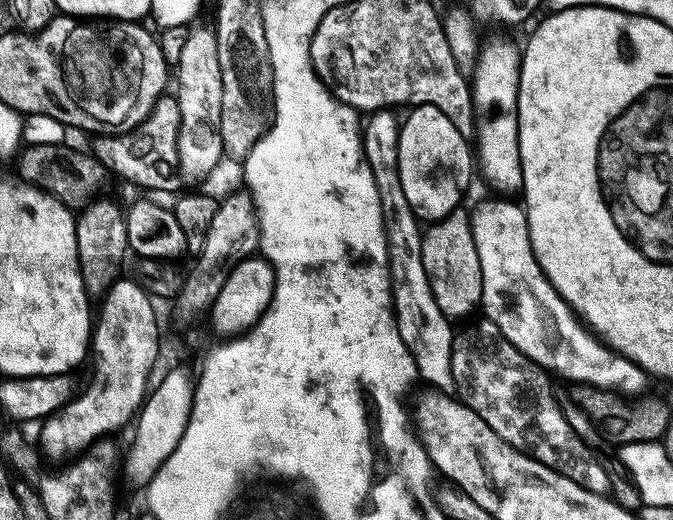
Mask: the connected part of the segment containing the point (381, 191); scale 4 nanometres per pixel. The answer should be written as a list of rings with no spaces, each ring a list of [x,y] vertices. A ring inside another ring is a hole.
[[[381,110],[378,112],[371,113],[367,117],[366,123],[362,128],[362,135],[364,138],[364,161],[370,166],[370,170],[374,174],[374,182],[378,186],[378,194],[380,195],[380,201],[382,202],[382,222],[384,223],[384,237],[388,243],[388,265],[390,266],[390,274],[392,275],[392,307],[396,313],[396,325],[398,326],[398,334],[402,334],[402,342],[406,342],[406,350],[410,350],[410,354],[414,358],[416,363],[416,371],[421,381],[425,380],[425,385],[431,386],[435,391],[442,392],[445,394],[451,393],[456,387],[454,382],[454,374],[452,373],[452,337],[454,335],[454,328],[450,323],[447,316],[444,315],[442,310],[438,306],[438,302],[435,301],[434,294],[430,284],[430,278],[426,274],[426,269],[422,262],[422,224],[421,221],[417,220],[416,215],[410,210],[410,202],[406,202],[406,194],[402,194],[402,182],[398,178],[398,134],[400,133],[401,121],[396,120],[397,113],[392,110]]]

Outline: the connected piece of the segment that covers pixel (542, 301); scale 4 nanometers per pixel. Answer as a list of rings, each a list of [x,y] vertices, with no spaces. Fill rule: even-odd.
[[[496,198],[500,200],[484,200],[476,209],[472,208],[471,223],[474,245],[477,246],[478,259],[482,268],[482,296],[480,308],[483,315],[512,343],[522,350],[526,358],[539,364],[545,372],[565,376],[568,382],[577,384],[593,384],[599,388],[609,388],[629,398],[640,398],[650,383],[648,373],[638,367],[630,358],[618,354],[608,347],[599,336],[586,327],[583,320],[572,311],[571,306],[554,290],[554,286],[546,278],[542,266],[538,266],[538,258],[534,258],[534,250],[530,246],[530,230],[528,214],[519,203],[512,198]]]

